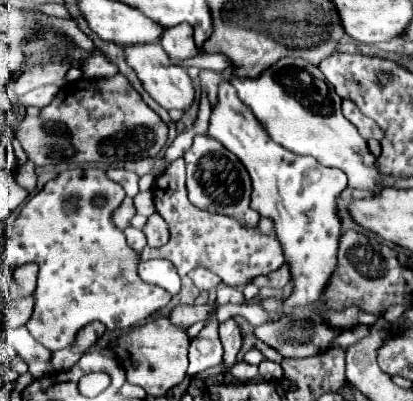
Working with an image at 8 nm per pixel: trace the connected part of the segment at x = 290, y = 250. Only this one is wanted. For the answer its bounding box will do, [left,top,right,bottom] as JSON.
[208,83,372,331]

